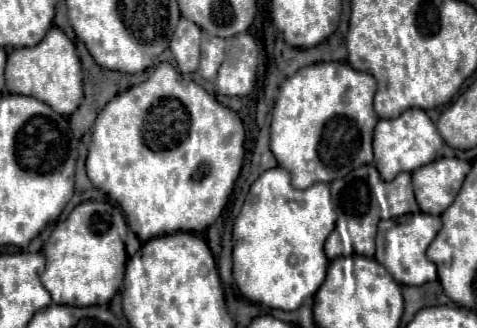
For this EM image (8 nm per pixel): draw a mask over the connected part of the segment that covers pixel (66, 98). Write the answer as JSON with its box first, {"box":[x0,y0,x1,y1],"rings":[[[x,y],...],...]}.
{"box":[5,26,83,116],"rings":[[[53,26],[45,38],[33,48],[17,48],[9,52],[7,68],[5,68],[7,92],[33,96],[45,104],[49,104],[55,112],[63,116],[73,114],[83,98],[83,74],[81,62],[75,52],[75,44],[63,34],[61,28]]]}

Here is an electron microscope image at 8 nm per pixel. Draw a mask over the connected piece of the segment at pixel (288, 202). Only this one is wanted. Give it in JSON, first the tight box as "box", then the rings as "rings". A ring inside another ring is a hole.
{"box":[233,166,335,310],"rings":[[[277,166],[265,170],[249,188],[249,194],[243,202],[243,208],[233,226],[233,278],[241,294],[251,302],[279,308],[279,310],[297,310],[303,300],[311,298],[325,280],[329,260],[323,254],[323,244],[331,230],[335,228],[335,210],[329,194],[329,184],[313,184],[305,190],[291,186],[289,172]]]}

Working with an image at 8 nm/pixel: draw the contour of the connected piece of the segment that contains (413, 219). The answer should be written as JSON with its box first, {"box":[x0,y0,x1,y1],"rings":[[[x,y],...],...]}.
{"box":[375,212,441,286],"rings":[[[425,212],[405,214],[393,220],[381,220],[377,230],[377,254],[375,260],[387,268],[387,272],[399,284],[421,286],[425,282],[437,280],[437,266],[427,258],[427,248],[441,228],[441,218]]]}

